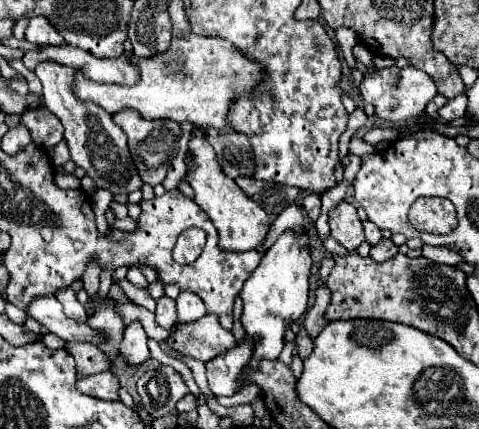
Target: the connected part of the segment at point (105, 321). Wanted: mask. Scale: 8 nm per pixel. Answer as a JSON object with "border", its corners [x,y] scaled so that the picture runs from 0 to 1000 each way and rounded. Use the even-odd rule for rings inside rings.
{"border":[[[215,713],[207,727],[198,727],[186,741],[186,755],[198,769],[223,769],[223,779],[232,779],[232,797],[248,797],[248,788],[257,783],[257,769],[261,769],[261,751],[236,713]]]}

